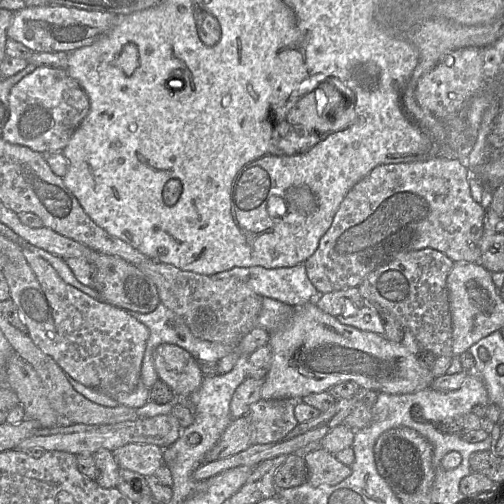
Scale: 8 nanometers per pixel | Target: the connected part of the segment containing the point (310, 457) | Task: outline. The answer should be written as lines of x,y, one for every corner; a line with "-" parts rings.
323,448
306,454
304,458
308,468
308,482
313,487
337,485
352,473
349,466
339,462
335,455

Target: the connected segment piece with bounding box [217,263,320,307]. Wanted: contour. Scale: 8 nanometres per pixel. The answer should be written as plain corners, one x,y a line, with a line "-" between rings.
305,264
267,269
262,266
234,267
220,272
218,280
236,277
262,297
272,298
292,307
301,307
320,295
307,276

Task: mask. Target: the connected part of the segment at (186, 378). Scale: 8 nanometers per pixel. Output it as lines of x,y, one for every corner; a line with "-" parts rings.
163,343
155,349
154,365
159,379
163,380
176,396
191,397
204,379
198,361
188,351
174,344

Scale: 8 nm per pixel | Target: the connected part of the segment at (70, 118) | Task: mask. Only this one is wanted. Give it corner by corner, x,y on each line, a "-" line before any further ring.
38,66
15,84
8,97
9,118
1,137
36,152
62,151
90,109
79,82
64,68

